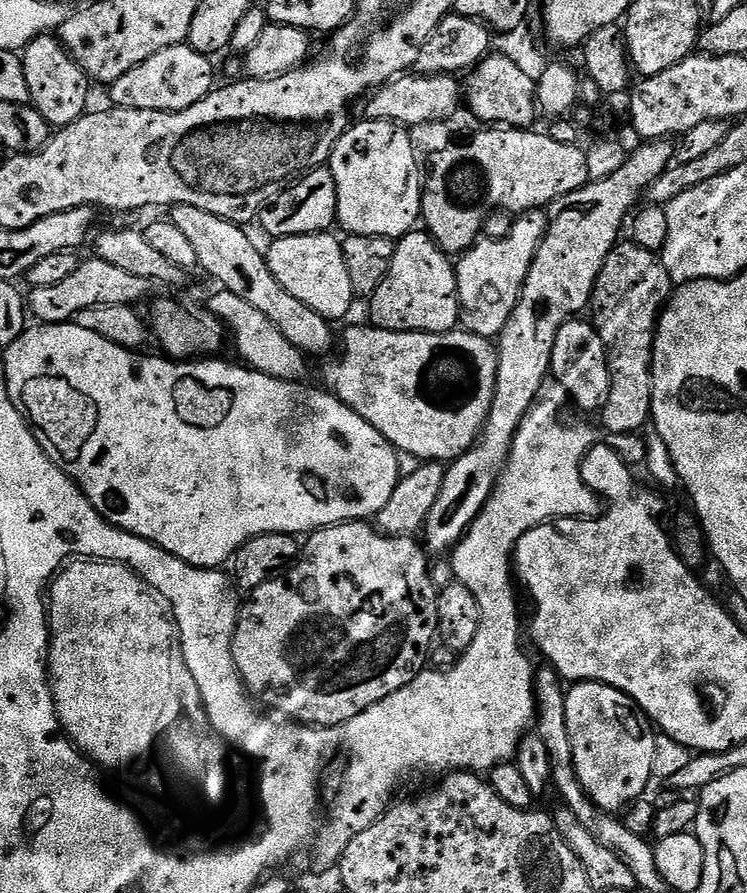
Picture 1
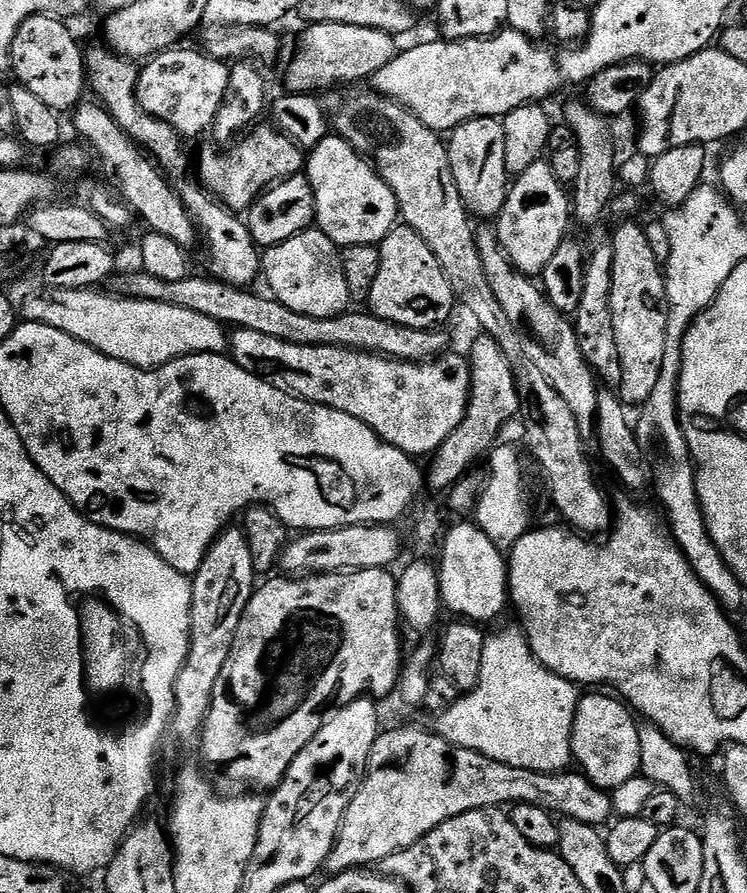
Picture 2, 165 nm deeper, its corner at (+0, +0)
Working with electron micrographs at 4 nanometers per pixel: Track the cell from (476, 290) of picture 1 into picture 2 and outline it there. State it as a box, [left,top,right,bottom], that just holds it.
[494,159,570,278]

